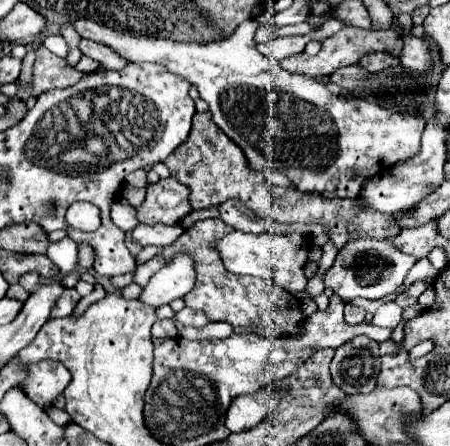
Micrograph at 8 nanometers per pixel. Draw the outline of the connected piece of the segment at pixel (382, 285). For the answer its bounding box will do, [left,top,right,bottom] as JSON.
[324,237,414,299]

